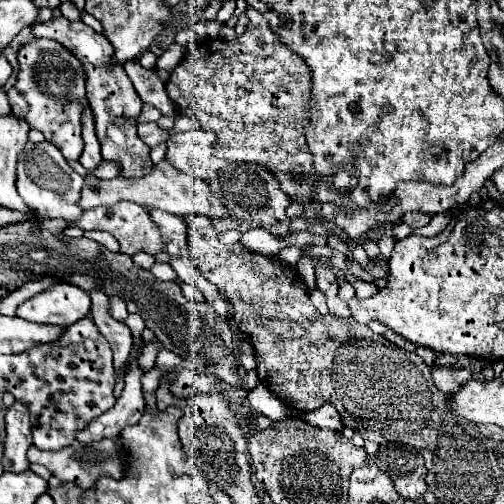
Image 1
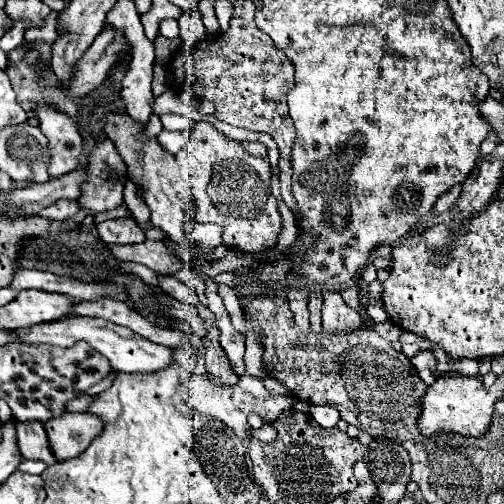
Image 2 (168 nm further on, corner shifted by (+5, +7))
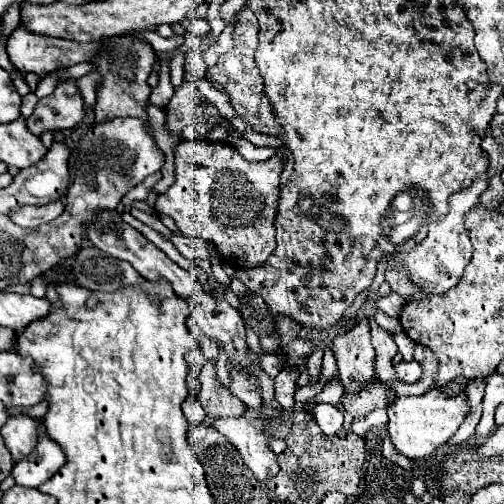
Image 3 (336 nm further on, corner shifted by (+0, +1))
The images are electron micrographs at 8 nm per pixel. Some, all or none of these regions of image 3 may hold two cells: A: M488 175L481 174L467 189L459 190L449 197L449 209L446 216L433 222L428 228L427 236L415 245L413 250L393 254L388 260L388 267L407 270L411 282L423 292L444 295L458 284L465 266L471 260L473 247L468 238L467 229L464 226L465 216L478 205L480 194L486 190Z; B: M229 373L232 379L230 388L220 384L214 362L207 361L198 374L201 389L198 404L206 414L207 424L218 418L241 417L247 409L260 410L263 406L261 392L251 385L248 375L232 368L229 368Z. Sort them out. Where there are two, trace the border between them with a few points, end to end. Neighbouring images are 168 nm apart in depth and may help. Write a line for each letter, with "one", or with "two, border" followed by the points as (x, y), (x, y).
A: one
B: two, border (228, 388), (238, 398), (248, 408)

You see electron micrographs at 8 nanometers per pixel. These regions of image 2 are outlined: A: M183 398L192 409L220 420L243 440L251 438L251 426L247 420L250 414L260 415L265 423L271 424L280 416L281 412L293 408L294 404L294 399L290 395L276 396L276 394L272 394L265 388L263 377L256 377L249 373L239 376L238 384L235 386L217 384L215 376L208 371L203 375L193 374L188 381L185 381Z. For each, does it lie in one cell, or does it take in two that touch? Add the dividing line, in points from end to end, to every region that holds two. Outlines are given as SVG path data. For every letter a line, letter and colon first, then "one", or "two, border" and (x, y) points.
A: one

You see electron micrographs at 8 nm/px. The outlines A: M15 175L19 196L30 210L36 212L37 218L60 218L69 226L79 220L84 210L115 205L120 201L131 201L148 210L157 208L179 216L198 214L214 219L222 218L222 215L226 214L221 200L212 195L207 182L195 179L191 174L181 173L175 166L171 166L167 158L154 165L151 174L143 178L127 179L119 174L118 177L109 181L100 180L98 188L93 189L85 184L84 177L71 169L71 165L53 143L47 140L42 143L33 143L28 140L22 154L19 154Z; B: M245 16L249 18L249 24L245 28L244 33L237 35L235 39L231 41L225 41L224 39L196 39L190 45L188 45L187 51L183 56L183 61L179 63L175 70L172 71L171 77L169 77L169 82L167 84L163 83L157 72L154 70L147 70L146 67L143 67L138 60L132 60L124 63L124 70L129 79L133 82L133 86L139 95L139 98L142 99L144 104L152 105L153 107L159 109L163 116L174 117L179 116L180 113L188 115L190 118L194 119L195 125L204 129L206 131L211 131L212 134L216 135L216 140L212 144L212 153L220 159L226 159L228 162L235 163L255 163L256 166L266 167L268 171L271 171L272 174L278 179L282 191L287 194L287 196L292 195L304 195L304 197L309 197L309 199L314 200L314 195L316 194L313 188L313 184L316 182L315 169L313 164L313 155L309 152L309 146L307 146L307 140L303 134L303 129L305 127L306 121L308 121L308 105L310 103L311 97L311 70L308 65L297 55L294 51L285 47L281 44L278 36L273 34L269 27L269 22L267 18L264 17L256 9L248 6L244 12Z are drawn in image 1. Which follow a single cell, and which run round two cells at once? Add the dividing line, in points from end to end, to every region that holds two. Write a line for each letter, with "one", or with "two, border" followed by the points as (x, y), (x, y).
A: two, border (84, 183), (77, 202), (84, 209)
B: two, border (166, 84), (165, 89), (168, 97), (181, 112)

